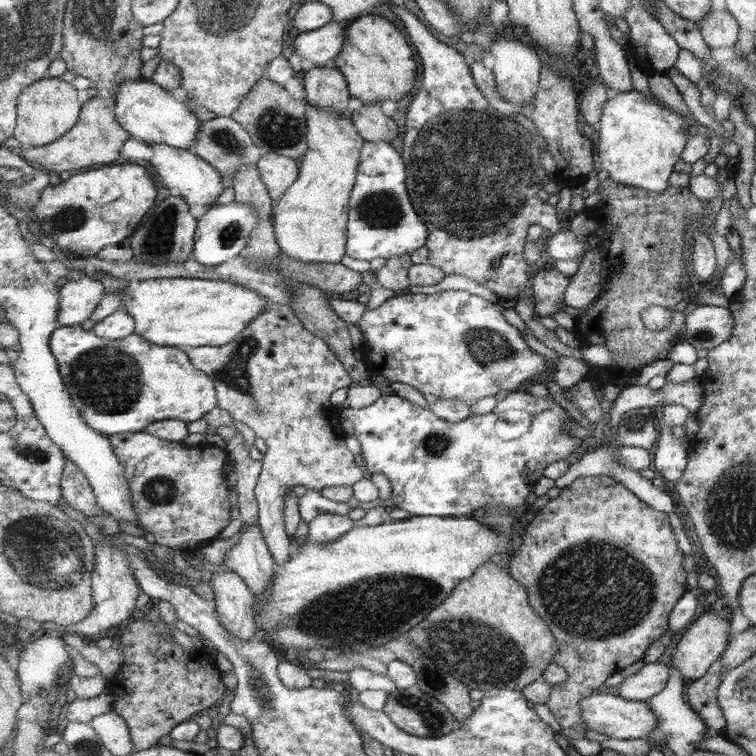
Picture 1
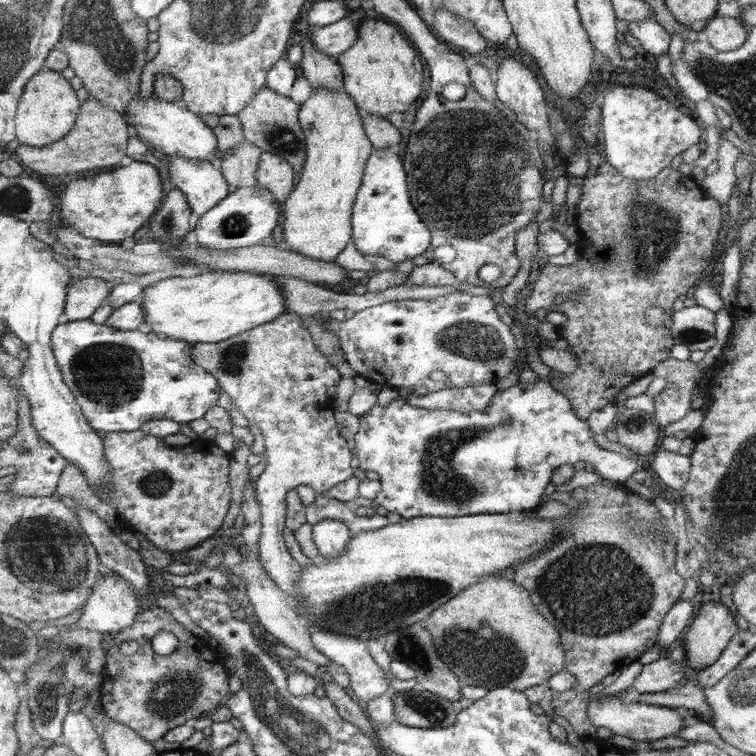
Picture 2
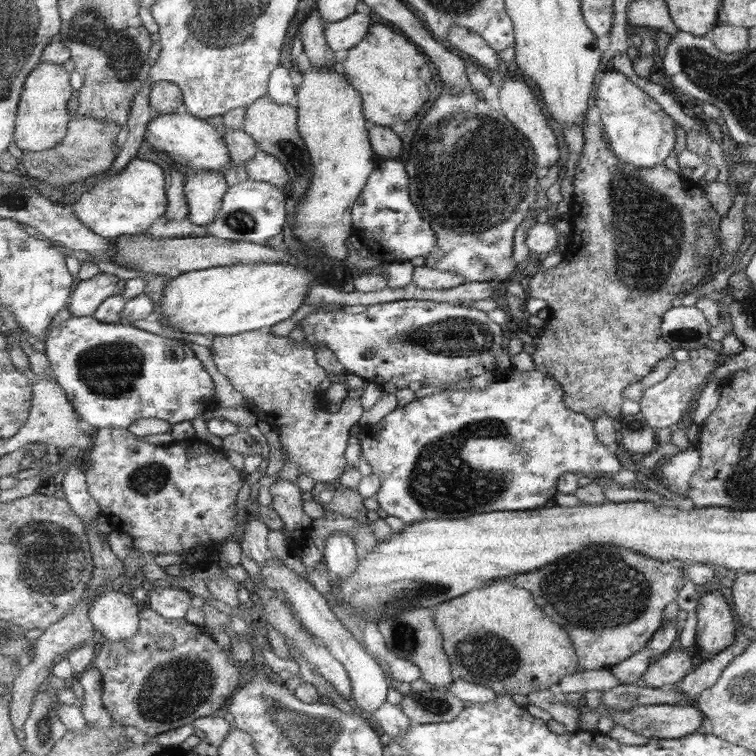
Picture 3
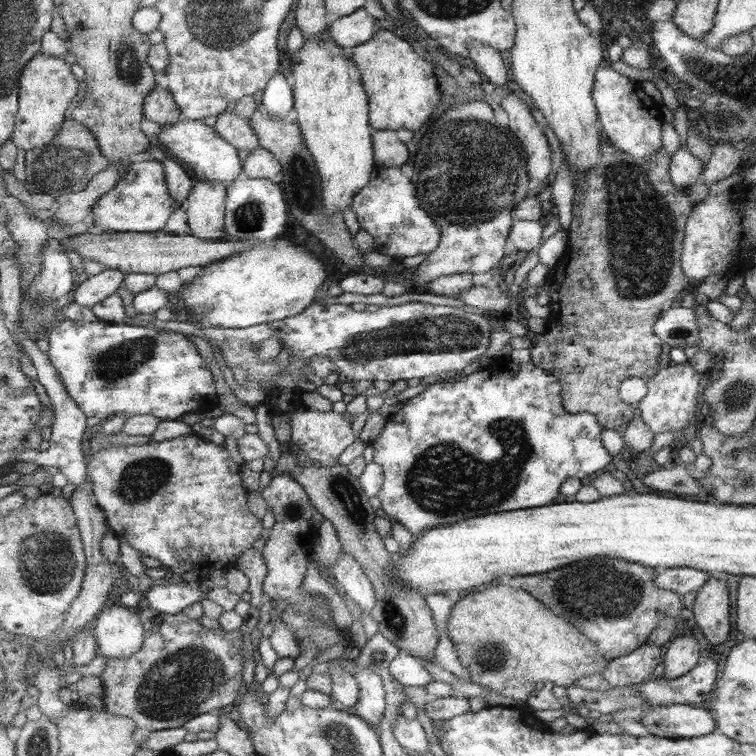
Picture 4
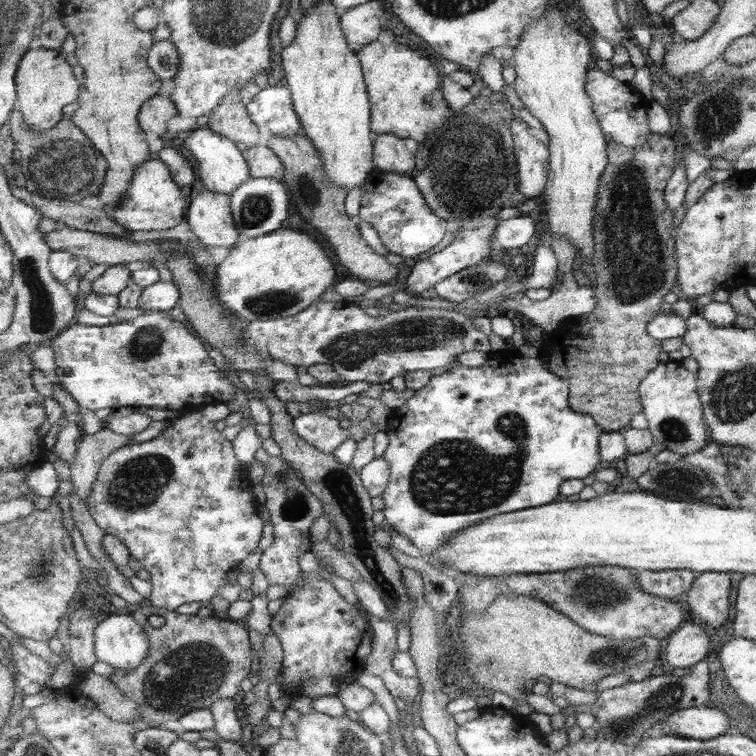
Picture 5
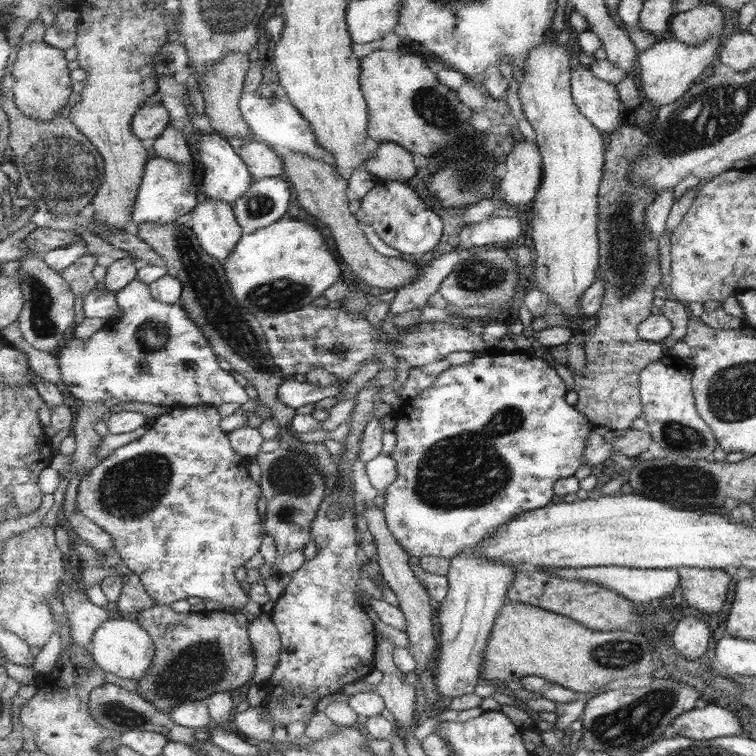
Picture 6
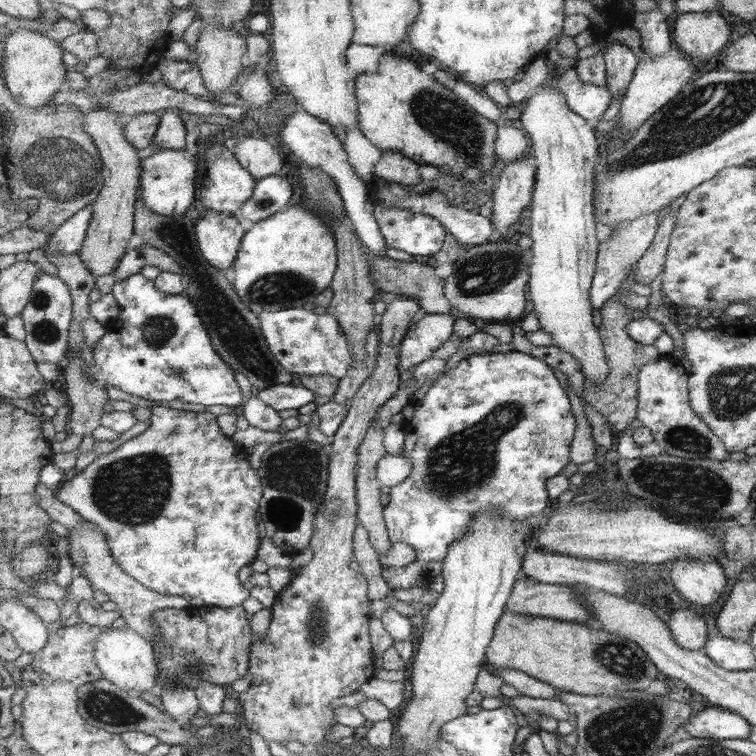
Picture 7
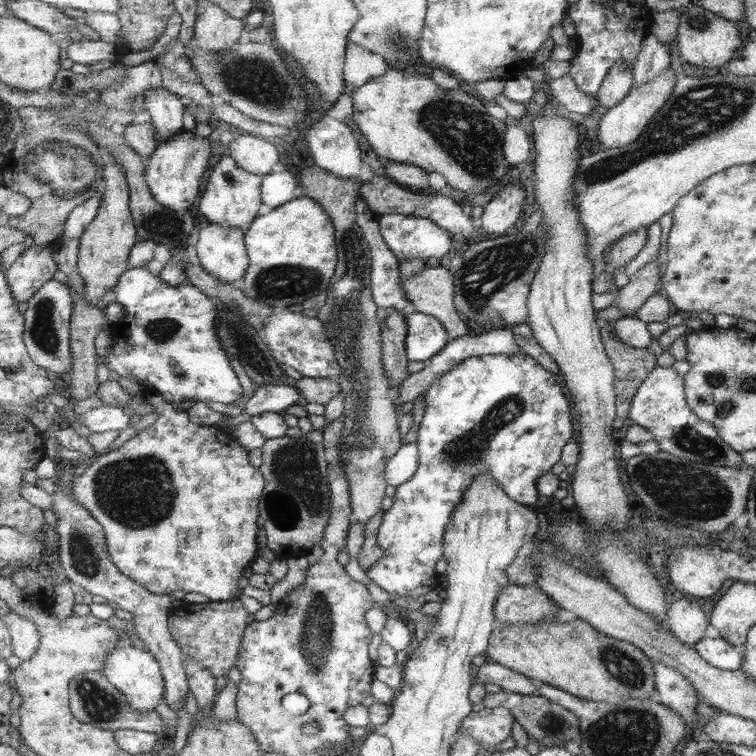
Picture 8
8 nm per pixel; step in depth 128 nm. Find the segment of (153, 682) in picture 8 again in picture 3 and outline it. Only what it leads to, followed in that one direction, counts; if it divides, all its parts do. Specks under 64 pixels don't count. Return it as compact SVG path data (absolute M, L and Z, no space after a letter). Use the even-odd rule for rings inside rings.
M111 590L99 594L89 614L98 630L99 641L119 642L131 639L139 632L141 611L131 595L121 590Z

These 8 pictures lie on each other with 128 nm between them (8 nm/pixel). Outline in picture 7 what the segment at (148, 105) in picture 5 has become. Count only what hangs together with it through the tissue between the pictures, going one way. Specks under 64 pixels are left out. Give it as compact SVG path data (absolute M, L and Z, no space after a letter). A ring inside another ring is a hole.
M145 113L127 119L125 123L125 134L127 139L135 147L143 148L155 147L155 136L161 124L161 113Z

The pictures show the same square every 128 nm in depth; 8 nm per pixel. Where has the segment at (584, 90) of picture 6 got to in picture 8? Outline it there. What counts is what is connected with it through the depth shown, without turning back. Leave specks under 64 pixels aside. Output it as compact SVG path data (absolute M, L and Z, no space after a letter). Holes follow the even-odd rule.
M567 73L550 83L550 96L559 107L583 115L600 112L600 101L596 96L583 93L577 81Z

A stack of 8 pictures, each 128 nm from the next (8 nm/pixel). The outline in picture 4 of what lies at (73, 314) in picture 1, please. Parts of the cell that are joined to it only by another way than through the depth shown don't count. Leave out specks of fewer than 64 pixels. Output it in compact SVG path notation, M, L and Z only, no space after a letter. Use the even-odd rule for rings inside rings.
M104 268L100 273L79 283L71 295L73 302L93 309L124 285L126 273L119 269Z

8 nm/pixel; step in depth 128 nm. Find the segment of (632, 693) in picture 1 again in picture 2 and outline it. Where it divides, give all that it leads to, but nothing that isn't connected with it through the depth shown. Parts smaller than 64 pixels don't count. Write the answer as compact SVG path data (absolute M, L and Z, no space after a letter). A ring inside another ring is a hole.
M715 599L705 600L700 606L698 613L694 616L693 622L688 626L683 634L682 645L685 648L686 662L673 662L669 658L659 658L652 663L643 666L642 672L636 677L630 690L641 692L641 694L651 694L651 692L665 692L679 686L679 680L685 676L683 668L686 663L698 672L709 668L719 660L723 651L730 645L733 637L739 633L739 626L735 623L735 616L730 610L731 603L723 600L718 602Z

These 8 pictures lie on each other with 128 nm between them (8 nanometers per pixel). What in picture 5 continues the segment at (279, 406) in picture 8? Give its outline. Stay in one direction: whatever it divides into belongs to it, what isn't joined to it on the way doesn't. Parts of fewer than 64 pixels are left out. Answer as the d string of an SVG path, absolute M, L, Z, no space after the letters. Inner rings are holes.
M298 381L280 382L275 385L275 394L286 401L309 402L311 399L321 400L343 400L345 396L356 394L369 388L366 381L357 383L322 384L320 386L303 386Z

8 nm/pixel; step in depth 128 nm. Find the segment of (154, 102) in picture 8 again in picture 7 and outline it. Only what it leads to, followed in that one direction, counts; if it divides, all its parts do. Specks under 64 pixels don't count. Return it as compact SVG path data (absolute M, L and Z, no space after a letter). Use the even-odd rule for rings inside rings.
M171 111L161 113L161 124L159 124L154 142L154 148L187 150L187 128L179 114L173 114Z

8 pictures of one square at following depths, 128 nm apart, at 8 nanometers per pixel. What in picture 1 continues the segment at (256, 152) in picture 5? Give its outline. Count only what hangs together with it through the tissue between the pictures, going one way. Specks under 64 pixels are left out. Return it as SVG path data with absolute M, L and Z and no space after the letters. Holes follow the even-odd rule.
M265 152L257 166L275 202L298 181L300 174L299 160L277 153Z

